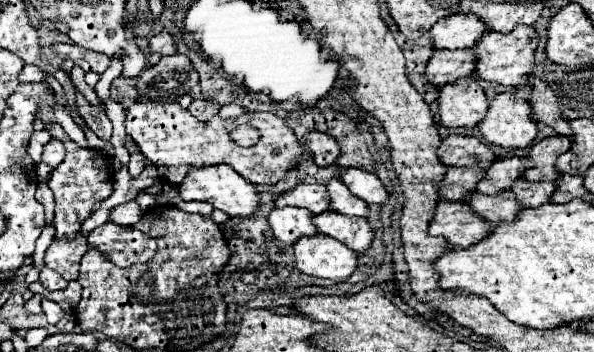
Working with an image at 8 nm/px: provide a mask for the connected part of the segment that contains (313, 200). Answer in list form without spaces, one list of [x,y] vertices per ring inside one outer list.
[[[299,182],[295,188],[285,190],[275,198],[277,206],[301,206],[311,212],[323,212],[329,210],[329,196],[325,192],[325,186],[321,184],[305,184]]]

